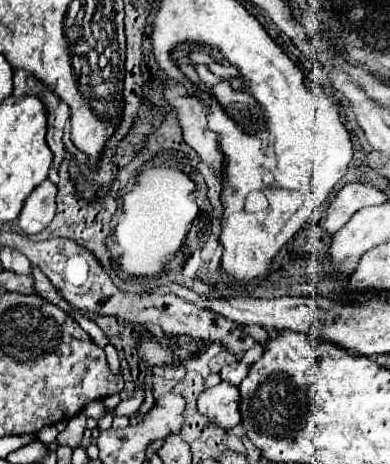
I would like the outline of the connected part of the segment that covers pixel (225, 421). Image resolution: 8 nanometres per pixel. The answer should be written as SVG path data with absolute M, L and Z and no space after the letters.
M222 380L218 386L208 388L206 394L200 396L198 410L208 414L218 426L226 430L240 424L240 390L238 386Z

